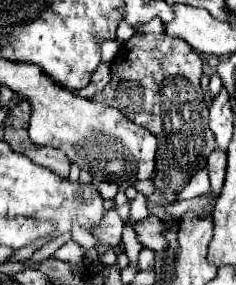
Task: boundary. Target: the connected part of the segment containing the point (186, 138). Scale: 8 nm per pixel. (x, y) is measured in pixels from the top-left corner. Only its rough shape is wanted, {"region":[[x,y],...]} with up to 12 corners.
{"region":[[142,23],[92,99],[158,137],[148,209],[178,249],[176,191],[216,149],[204,63]]}

